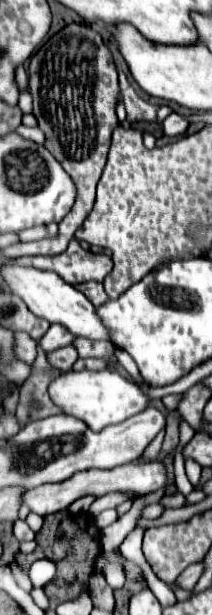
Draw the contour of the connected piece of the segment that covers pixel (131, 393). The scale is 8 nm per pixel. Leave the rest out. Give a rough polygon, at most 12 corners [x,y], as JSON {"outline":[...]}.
{"outline":[[115,370],[65,372],[49,394],[95,432],[151,398]]}

